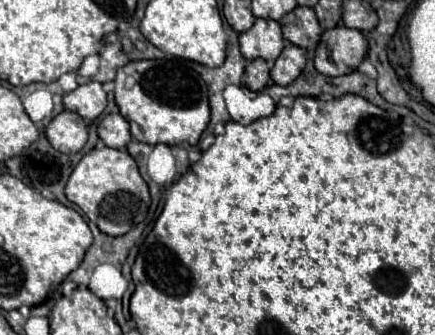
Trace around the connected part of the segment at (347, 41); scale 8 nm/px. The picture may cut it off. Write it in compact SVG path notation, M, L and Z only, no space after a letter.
M337 26L325 30L315 52L315 68L325 76L343 76L363 62L367 40L359 30Z

